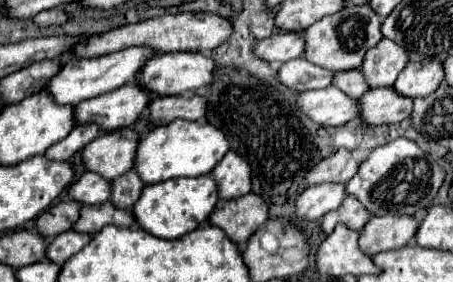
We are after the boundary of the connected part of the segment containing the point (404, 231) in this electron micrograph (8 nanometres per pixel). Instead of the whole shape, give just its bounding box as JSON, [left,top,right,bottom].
[359,215,419,257]

